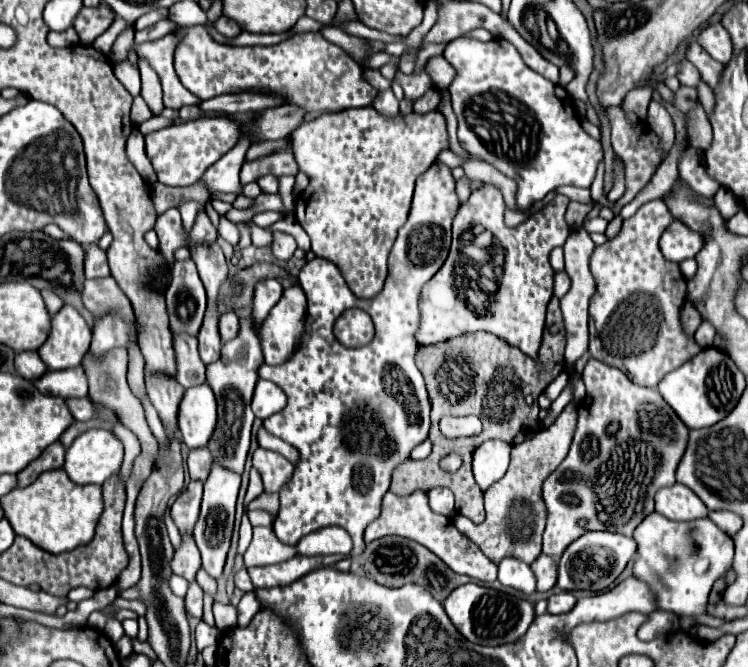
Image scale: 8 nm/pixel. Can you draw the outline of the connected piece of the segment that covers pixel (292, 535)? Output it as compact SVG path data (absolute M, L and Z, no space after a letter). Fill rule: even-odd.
M436 162L432 164L420 178L414 190L412 208L406 224L398 230L396 242L390 250L388 260L388 278L382 292L372 300L356 298L337 266L326 258L314 258L306 262L300 270L300 286L308 298L308 314L306 314L306 332L302 336L300 348L282 366L260 366L260 378L278 384L286 396L288 404L282 412L264 420L264 428L292 444L300 450L300 462L292 474L292 478L280 490L280 512L274 520L274 534L282 544L296 546L306 534L316 532L326 526L342 526L354 542L350 558L360 556L366 548L364 530L370 522L380 516L382 498L390 488L392 472L398 464L410 458L410 452L428 438L430 430L430 400L426 392L424 378L414 364L414 356L420 348L416 342L416 332L420 328L420 292L422 286L442 268L448 250L450 250L450 228L452 218L456 216L460 202L454 192L456 180L450 174L450 168ZM346 308L362 308L370 314L376 326L376 336L368 346L362 348L346 348L332 334L332 326L336 318Z

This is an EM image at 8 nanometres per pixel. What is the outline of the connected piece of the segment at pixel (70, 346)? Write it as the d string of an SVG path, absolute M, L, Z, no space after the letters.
M64 306L52 320L52 332L38 350L40 358L50 370L80 366L92 340L88 322L74 306Z

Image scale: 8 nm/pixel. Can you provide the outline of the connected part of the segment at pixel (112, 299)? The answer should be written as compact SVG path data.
M114 278L86 280L82 288L82 304L94 316L102 316L110 310L122 314L126 320L134 320L134 312L130 300L118 288Z

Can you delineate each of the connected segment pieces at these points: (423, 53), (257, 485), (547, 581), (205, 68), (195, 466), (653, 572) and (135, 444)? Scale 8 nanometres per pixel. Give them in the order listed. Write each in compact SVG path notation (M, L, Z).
M428 44L424 46L420 52L418 52L418 62L416 62L416 68L420 68L420 64L424 64L424 60L432 58L432 56L438 56L444 52L444 44Z
M252 468L250 470L250 486L248 486L248 492L246 492L246 498L244 498L244 508L248 508L248 502L252 502L256 496L260 496L264 492L264 486L262 486L262 480L260 480L260 474Z
M540 554L536 562L532 562L532 570L538 580L538 592L548 592L556 584L556 562L550 556Z
M176 26L172 34L180 34L174 52L176 74L200 100L232 92L260 92L314 114L372 106L378 96L378 90L364 80L362 66L340 46L328 42L320 32L296 34L274 46L218 44L204 26Z
M196 448L196 450L192 450L190 456L188 456L190 478L206 482L212 464L214 464L214 456L212 456L212 452L208 448Z
M652 512L634 530L634 540L638 544L634 576L650 586L658 610L672 612L680 618L704 616L708 606L708 594L714 582L732 568L732 538L722 532L710 518L672 522L666 516Z
M114 424L112 430L114 430L114 434L124 442L124 448L126 448L124 460L128 460L128 466L132 466L134 458L140 454L140 442L138 442L138 438L136 438L124 424Z

